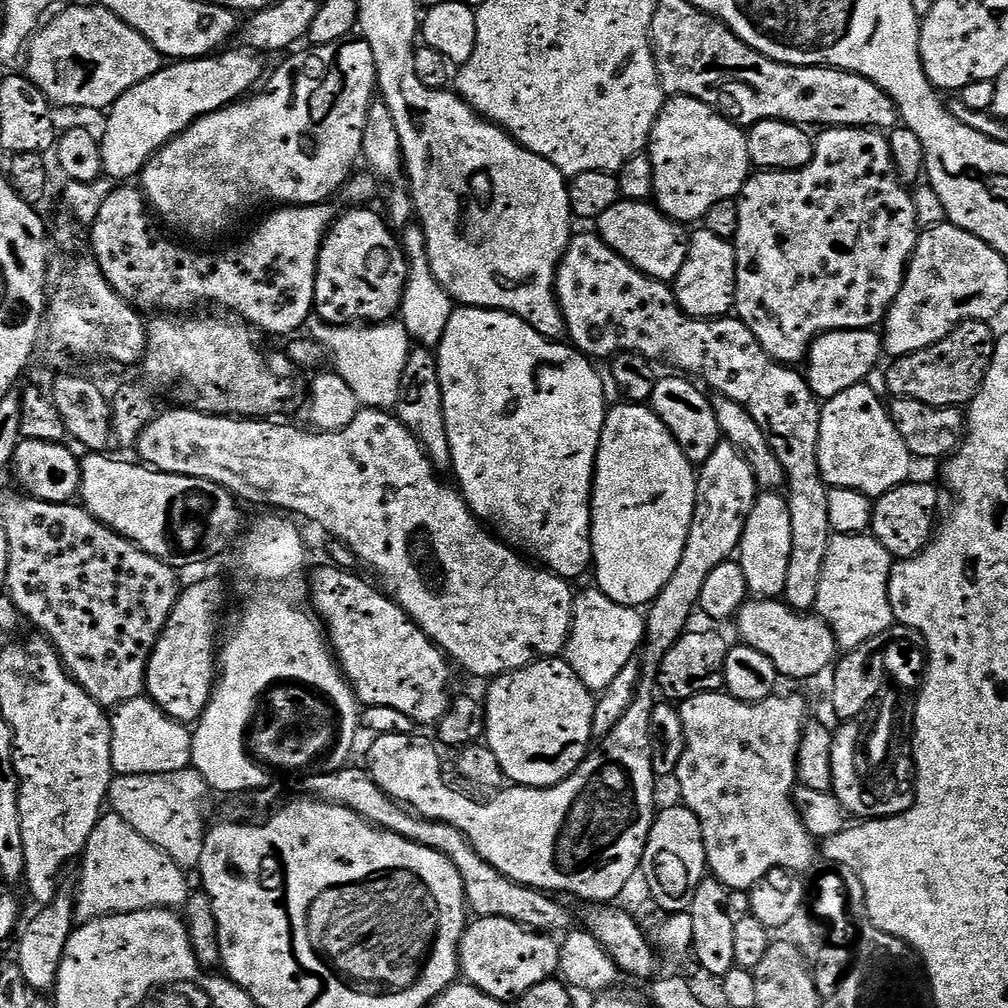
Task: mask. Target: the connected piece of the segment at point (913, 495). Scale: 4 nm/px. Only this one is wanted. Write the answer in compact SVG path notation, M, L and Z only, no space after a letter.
M905 482L886 494L875 497L872 506L871 535L893 556L907 558L918 556L923 548L932 541L938 528L936 515L940 512L940 492L932 484L912 484Z

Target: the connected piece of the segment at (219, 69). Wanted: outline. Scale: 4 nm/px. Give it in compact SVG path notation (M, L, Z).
M239 50L240 52L221 51L219 54L201 56L199 60L177 60L161 67L158 74L146 78L146 82L138 82L110 109L112 117L104 128L104 136L99 137L100 153L104 163L103 175L116 182L128 182L131 176L139 177L148 165L148 161L156 155L160 149L165 148L175 136L181 136L195 120L209 116L220 108L226 108L229 104L235 104L241 98L247 97L257 87L256 83L263 81L266 76L264 64L259 55L251 50Z

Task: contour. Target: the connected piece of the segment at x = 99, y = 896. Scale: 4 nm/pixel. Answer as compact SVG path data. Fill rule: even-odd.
M118 813L101 815L90 834L80 868L80 893L74 896L74 916L87 922L103 916L141 912L147 908L183 909L188 900L185 869L171 860L161 848L154 846L134 826L122 822Z

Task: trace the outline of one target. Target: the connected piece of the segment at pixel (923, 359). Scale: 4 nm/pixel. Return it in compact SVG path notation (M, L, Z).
M989 321L962 322L950 334L946 334L942 342L934 342L934 346L926 350L897 356L891 361L892 365L887 366L885 371L889 397L910 398L935 408L963 409L972 403L986 378L986 370L990 370L996 342Z

